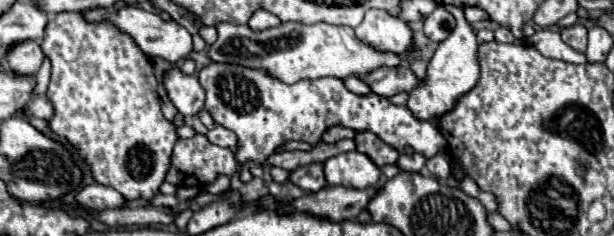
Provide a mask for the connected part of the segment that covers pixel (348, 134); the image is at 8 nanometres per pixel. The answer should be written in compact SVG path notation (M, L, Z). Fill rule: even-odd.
M332 126L332 128L328 128L328 130L324 132L322 140L334 144L334 142L344 140L344 138L354 138L354 134L356 134L354 130L348 130L348 128L344 128L344 126Z

